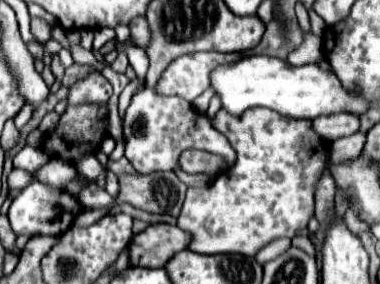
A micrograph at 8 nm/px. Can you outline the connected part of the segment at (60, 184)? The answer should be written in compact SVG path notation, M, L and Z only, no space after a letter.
M51 158L39 172L37 176L45 182L45 184L51 184L51 186L57 186L57 188L65 188L73 176L77 174L77 170L73 168L71 162L61 162L61 158Z

